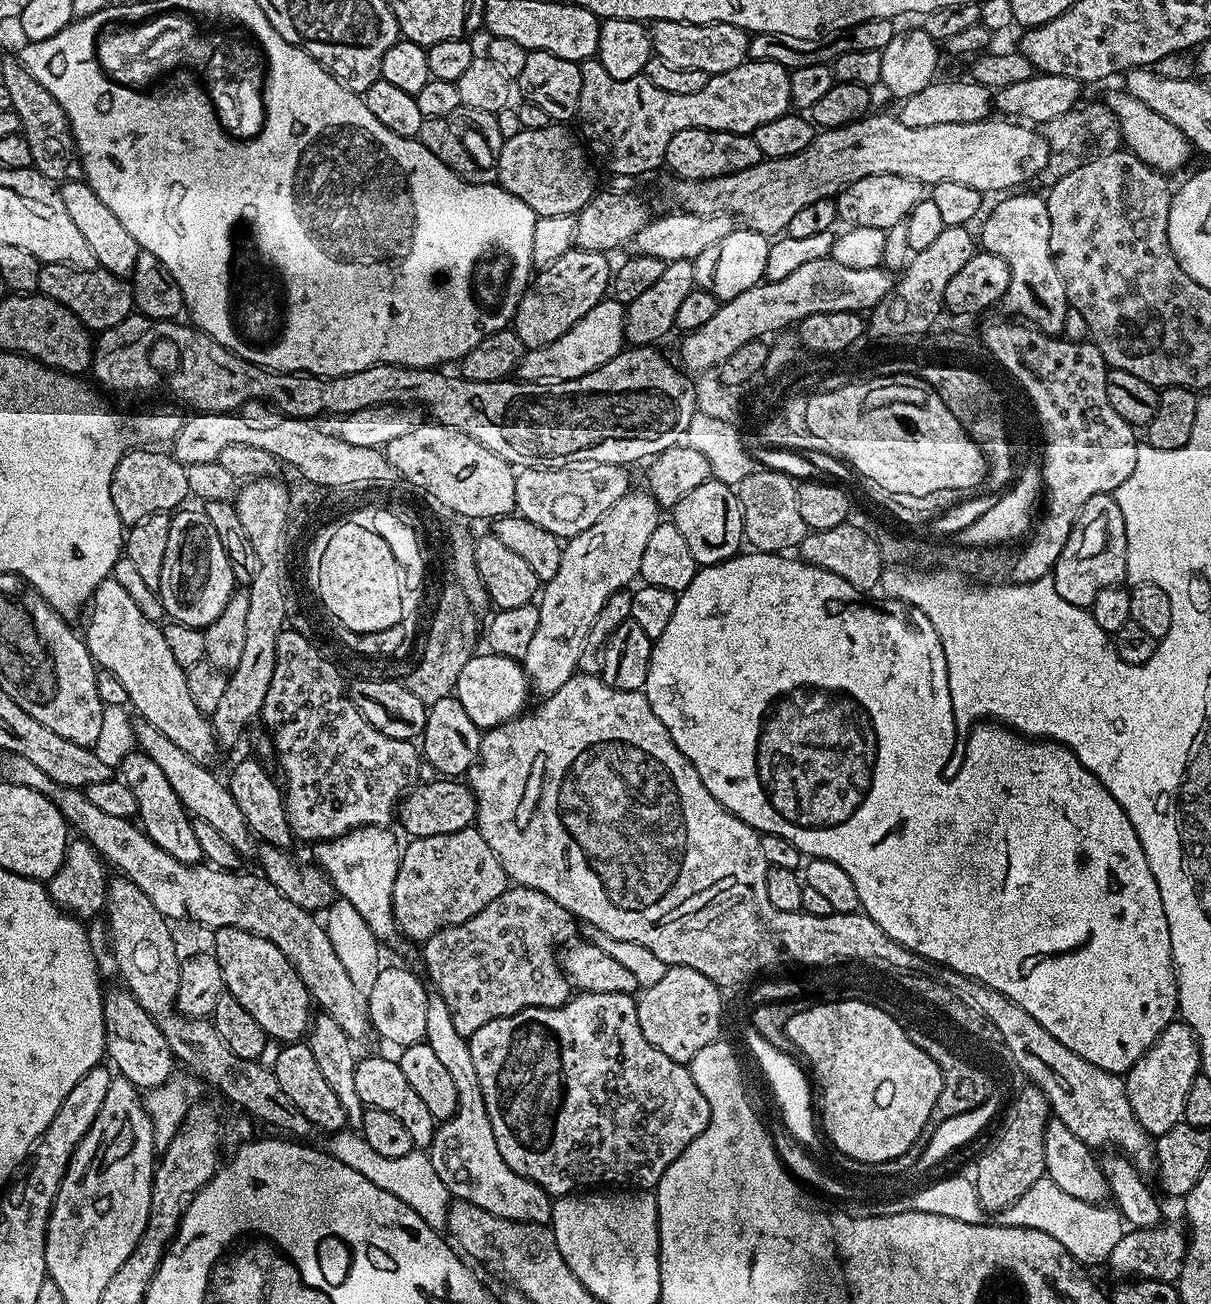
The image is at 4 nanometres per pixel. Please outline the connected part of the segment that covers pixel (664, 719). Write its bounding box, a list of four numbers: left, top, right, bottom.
[642,550,1178,1074]

